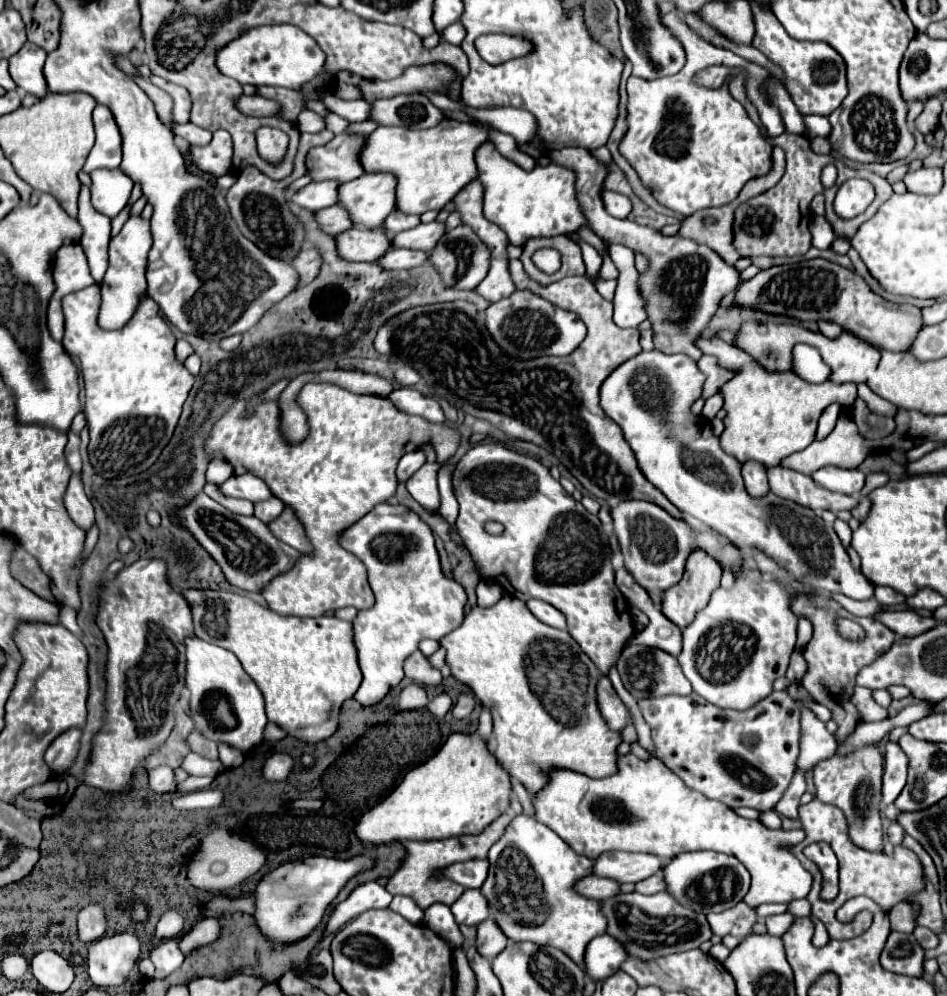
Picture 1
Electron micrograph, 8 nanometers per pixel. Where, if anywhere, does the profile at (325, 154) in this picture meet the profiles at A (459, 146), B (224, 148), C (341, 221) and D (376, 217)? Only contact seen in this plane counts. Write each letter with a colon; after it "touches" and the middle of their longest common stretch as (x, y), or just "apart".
A: touches (359, 155)
B: apart
C: apart
D: touches (354, 179)

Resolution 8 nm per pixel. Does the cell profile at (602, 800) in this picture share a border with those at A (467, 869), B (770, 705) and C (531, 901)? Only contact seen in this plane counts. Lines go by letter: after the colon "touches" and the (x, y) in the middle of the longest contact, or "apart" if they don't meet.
A: apart
B: touches (690, 787)
C: touches (562, 839)

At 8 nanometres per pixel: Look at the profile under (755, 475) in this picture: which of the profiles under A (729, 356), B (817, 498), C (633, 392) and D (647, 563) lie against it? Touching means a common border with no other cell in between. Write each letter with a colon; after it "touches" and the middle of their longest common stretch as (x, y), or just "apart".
A: touches (758, 462)
B: touches (767, 479)
C: touches (746, 487)
D: apart

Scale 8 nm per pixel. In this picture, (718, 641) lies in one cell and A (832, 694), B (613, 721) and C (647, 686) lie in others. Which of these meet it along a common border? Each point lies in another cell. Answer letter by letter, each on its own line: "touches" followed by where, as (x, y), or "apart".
A: touches (790, 603)
B: apart
C: touches (682, 671)

